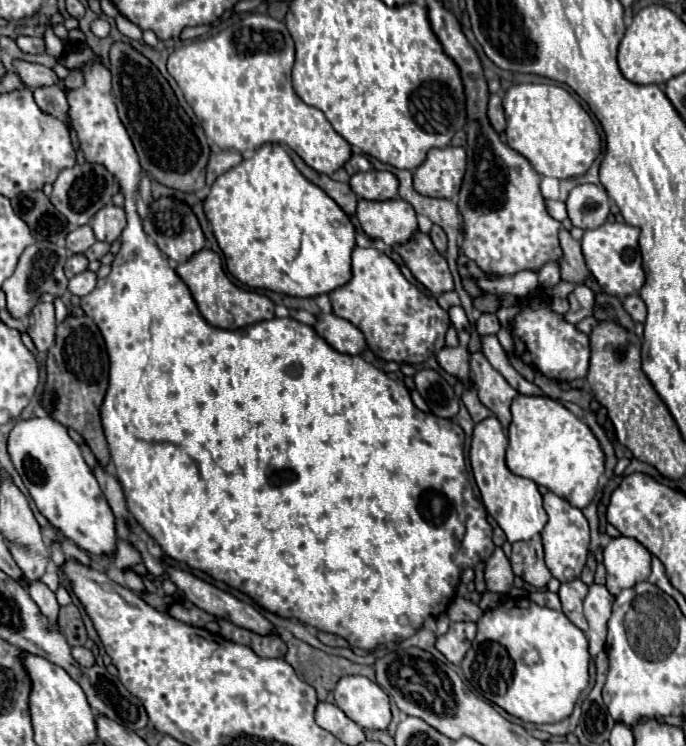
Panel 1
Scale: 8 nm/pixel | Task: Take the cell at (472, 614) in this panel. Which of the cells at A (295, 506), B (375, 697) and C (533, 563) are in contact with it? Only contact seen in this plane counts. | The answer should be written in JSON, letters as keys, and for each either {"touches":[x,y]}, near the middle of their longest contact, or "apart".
{"A":{"touches":[449,604]},"B":"apart","C":"apart"}

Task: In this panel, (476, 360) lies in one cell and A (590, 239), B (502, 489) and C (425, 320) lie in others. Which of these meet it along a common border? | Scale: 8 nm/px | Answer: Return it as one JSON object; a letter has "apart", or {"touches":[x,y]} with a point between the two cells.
{"A":"apart","B":{"touches":[500,422]},"C":"apart"}

